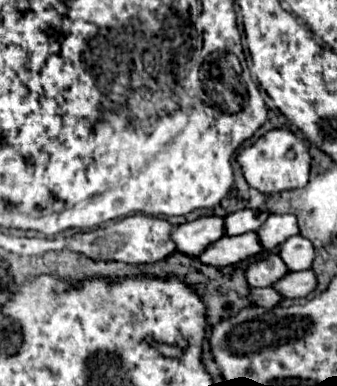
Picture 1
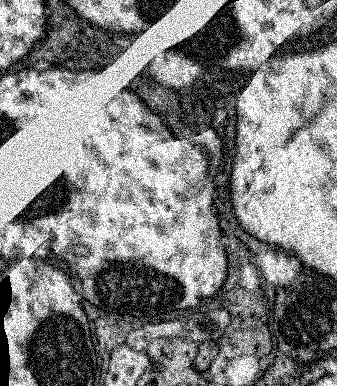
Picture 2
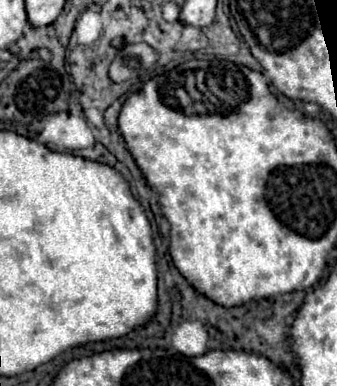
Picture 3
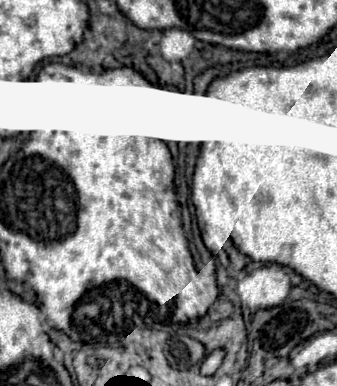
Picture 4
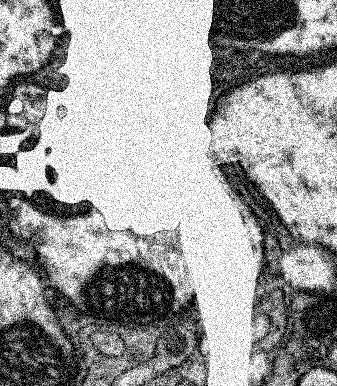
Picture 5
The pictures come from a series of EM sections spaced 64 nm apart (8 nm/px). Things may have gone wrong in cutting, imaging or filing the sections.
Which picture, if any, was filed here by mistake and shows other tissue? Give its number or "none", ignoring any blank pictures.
1

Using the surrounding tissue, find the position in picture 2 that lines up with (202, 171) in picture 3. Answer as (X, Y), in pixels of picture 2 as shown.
(168, 218)

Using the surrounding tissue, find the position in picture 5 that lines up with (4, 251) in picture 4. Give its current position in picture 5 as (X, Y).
(8, 216)

